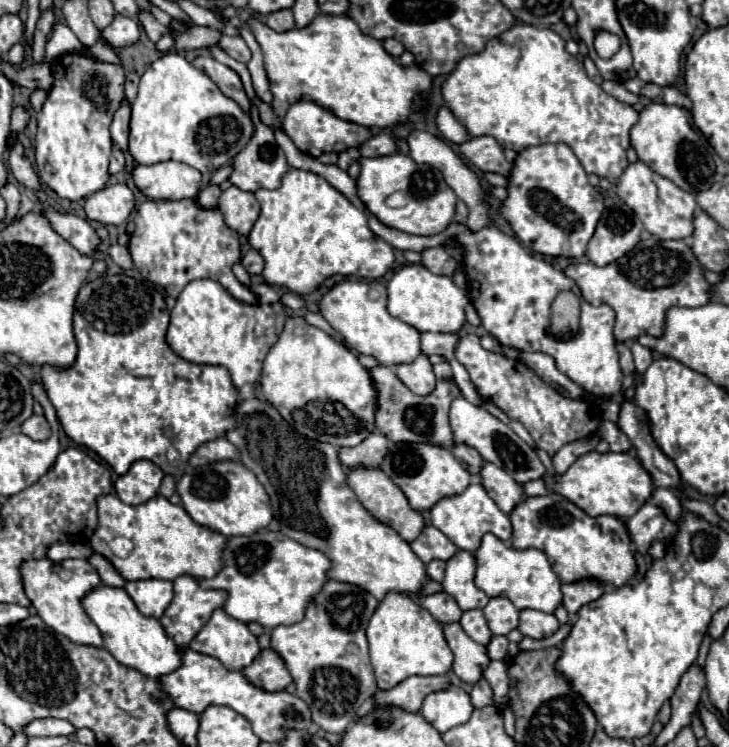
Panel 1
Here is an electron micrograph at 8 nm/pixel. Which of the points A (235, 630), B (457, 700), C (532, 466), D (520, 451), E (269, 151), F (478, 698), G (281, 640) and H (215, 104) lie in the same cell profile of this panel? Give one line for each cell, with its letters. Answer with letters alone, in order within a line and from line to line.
A
B
C D
E
F
G
H

